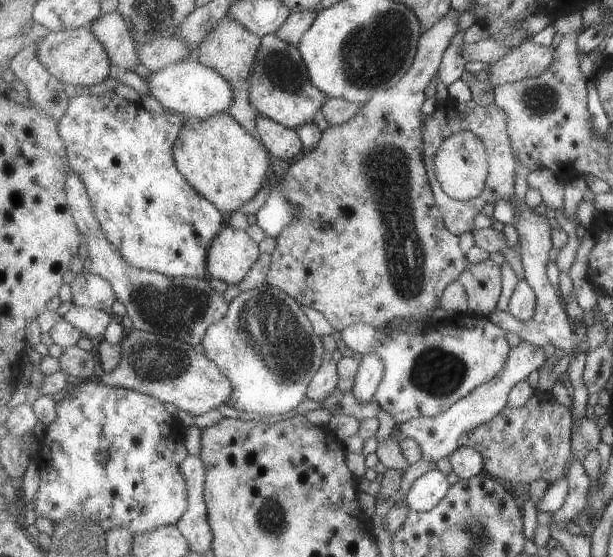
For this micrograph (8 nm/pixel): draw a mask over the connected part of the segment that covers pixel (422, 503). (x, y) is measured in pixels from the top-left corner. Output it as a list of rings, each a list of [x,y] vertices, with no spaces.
[[[433,468],[423,477],[415,480],[408,492],[407,501],[412,511],[427,513],[435,509],[452,488],[449,477]]]

